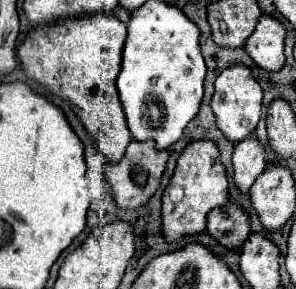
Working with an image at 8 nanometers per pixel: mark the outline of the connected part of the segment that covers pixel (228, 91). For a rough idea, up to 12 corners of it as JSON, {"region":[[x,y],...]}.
{"region":[[245,65],[215,81],[211,109],[231,143],[253,135],[263,89]]}

